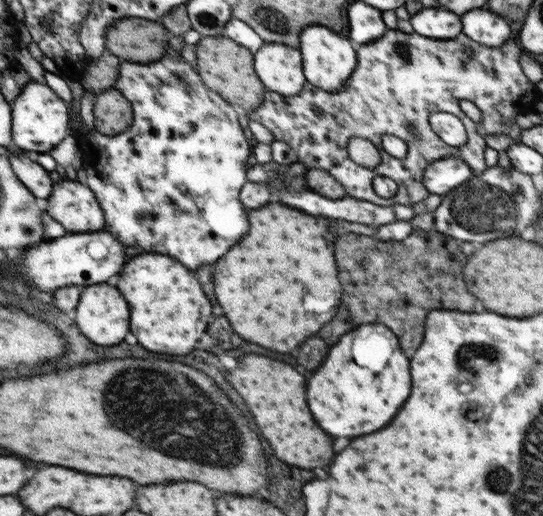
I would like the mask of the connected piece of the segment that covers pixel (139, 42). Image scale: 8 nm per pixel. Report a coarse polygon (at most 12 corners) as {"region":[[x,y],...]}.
{"region":[[126,17],[108,26],[105,50],[121,62],[167,54],[159,21]]}

